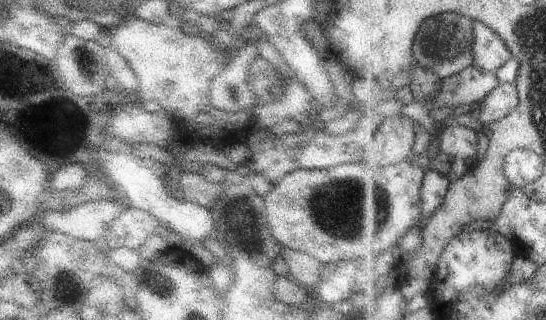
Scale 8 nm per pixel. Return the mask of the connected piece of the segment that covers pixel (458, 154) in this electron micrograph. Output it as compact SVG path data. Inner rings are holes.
M448 122L441 129L437 143L446 154L469 162L479 150L479 134L477 130L463 124Z

